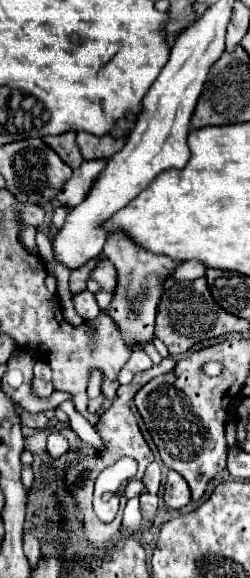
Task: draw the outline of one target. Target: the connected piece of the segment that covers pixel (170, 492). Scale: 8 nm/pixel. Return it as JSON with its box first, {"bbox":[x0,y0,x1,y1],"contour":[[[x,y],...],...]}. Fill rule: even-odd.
{"bbox":[163,471,191,509],"contour":[[[175,471],[167,473],[163,499],[169,509],[183,509],[191,503],[191,491],[187,487],[187,481],[179,473],[175,473]]]}

